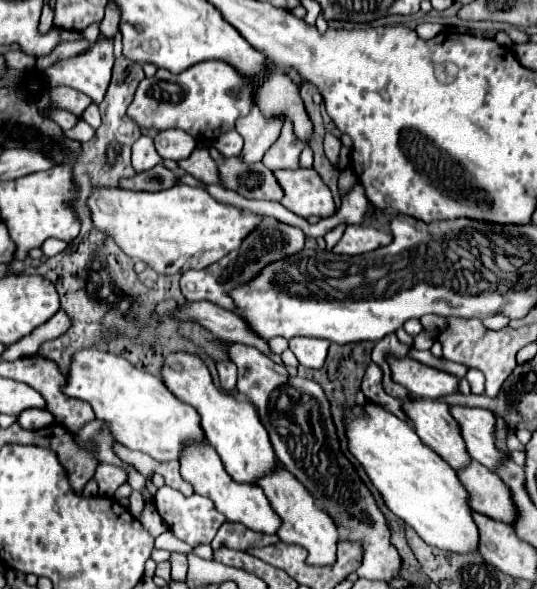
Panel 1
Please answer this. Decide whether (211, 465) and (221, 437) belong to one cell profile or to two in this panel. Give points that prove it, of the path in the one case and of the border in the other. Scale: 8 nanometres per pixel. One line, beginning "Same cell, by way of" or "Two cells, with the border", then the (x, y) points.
Two cells, with the border (205, 440), (216, 450), (224, 464), (224, 469), (238, 483), (252, 485), (258, 483)

